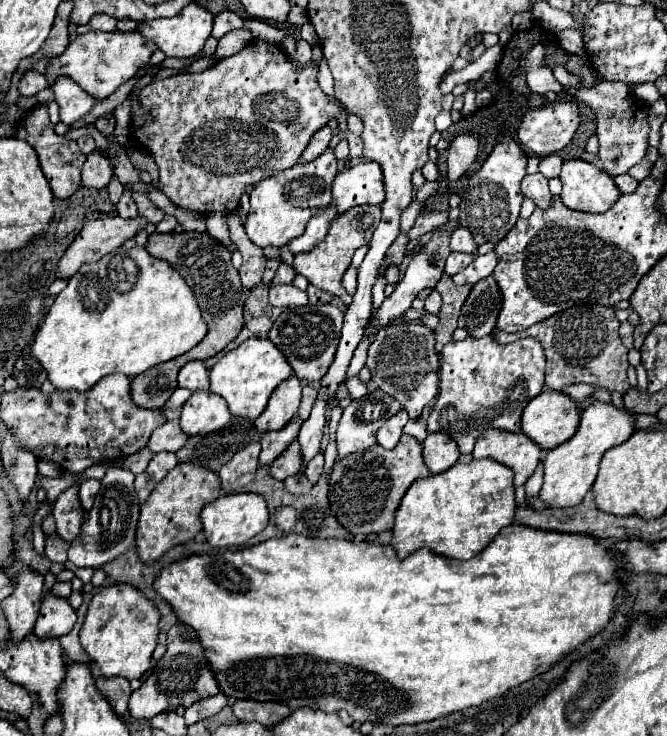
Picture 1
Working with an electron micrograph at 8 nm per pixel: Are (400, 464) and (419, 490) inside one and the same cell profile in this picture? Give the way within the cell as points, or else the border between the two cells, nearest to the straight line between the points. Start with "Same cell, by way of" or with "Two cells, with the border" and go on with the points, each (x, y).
Two cells, with the border (391, 531), (396, 509), (400, 506), (400, 501), (406, 494), (408, 487), (414, 481), (429, 477), (431, 474)

